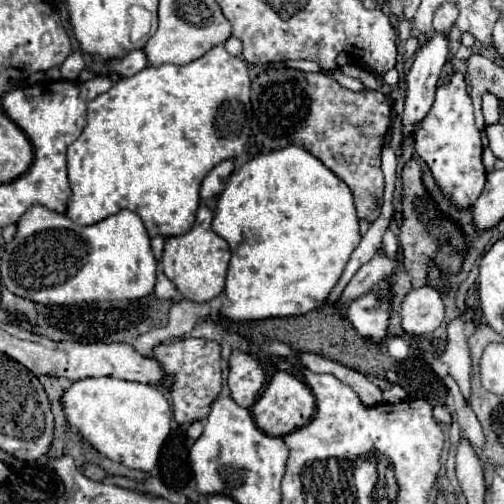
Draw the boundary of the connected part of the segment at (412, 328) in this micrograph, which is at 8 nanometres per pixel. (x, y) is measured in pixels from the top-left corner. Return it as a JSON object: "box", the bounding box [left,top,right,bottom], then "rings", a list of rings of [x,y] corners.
{"box":[400,286,444,336],"rings":[[[432,286],[412,288],[402,300],[400,318],[406,334],[422,336],[434,332],[444,320],[444,304],[440,294]]]}

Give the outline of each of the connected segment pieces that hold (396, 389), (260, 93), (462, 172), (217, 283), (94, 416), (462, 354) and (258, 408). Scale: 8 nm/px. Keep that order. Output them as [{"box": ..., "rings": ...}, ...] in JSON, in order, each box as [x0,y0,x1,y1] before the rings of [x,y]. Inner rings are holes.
[{"box":[382,384,408,403],"rings":[[[392,384],[392,386],[382,392],[384,402],[400,403],[408,398],[408,393],[399,385]]]},{"box":[252,66,392,222],"rings":[[[272,66],[262,70],[252,82],[252,116],[252,132],[262,152],[280,150],[290,144],[306,148],[346,182],[360,220],[374,222],[380,216],[384,194],[380,152],[392,116],[382,92],[352,92],[326,74],[306,74],[286,66]],[[336,156],[342,160],[338,162]]]},{"box":[412,72,486,210],"rings":[[[454,72],[450,82],[436,88],[436,98],[430,112],[418,122],[412,134],[416,154],[428,164],[438,188],[456,210],[472,208],[486,184],[486,170],[482,166],[482,142],[474,124],[472,100],[466,90],[464,72]]]},{"box":[162,206,230,304],"rings":[[[206,206],[198,208],[196,222],[190,232],[182,236],[174,236],[166,240],[164,254],[162,254],[162,270],[168,276],[168,280],[176,286],[176,290],[192,302],[204,304],[216,298],[218,294],[224,292],[226,286],[226,274],[228,274],[228,264],[230,264],[230,248],[228,242],[216,236],[210,228],[212,224],[212,210]]]},{"box":[62,378,172,473],"rings":[[[118,378],[76,380],[62,396],[64,414],[72,428],[102,456],[128,468],[150,473],[155,470],[161,449],[171,432],[172,412],[168,400],[150,384]]]},{"box":[440,318,472,402],"rings":[[[452,318],[446,326],[446,348],[440,354],[440,362],[448,366],[448,374],[456,380],[462,396],[470,402],[472,396],[472,358],[470,344],[466,336],[466,322],[462,318]]]},{"box":[252,372,316,436],"rings":[[[274,372],[268,378],[262,394],[252,406],[252,416],[258,428],[264,430],[268,436],[286,436],[306,426],[314,416],[314,412],[316,412],[316,398],[310,396],[308,384],[304,380],[298,380],[294,374],[282,374],[282,372]]]}]

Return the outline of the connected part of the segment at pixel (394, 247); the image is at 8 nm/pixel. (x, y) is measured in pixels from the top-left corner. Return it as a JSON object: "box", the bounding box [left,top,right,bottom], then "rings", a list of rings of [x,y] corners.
{"box":[382,228,398,258],"rings":[[[388,228],[386,232],[384,232],[384,238],[382,238],[382,250],[390,256],[390,258],[398,258],[398,240],[396,240],[396,236],[394,236],[394,232]]]}

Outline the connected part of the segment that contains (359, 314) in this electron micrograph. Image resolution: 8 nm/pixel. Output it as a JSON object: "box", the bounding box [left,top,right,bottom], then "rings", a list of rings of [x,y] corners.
{"box":[348,294,388,342],"rings":[[[368,294],[358,298],[348,306],[348,320],[356,328],[358,334],[378,342],[386,338],[388,328],[388,304],[378,300],[376,296]]]}

